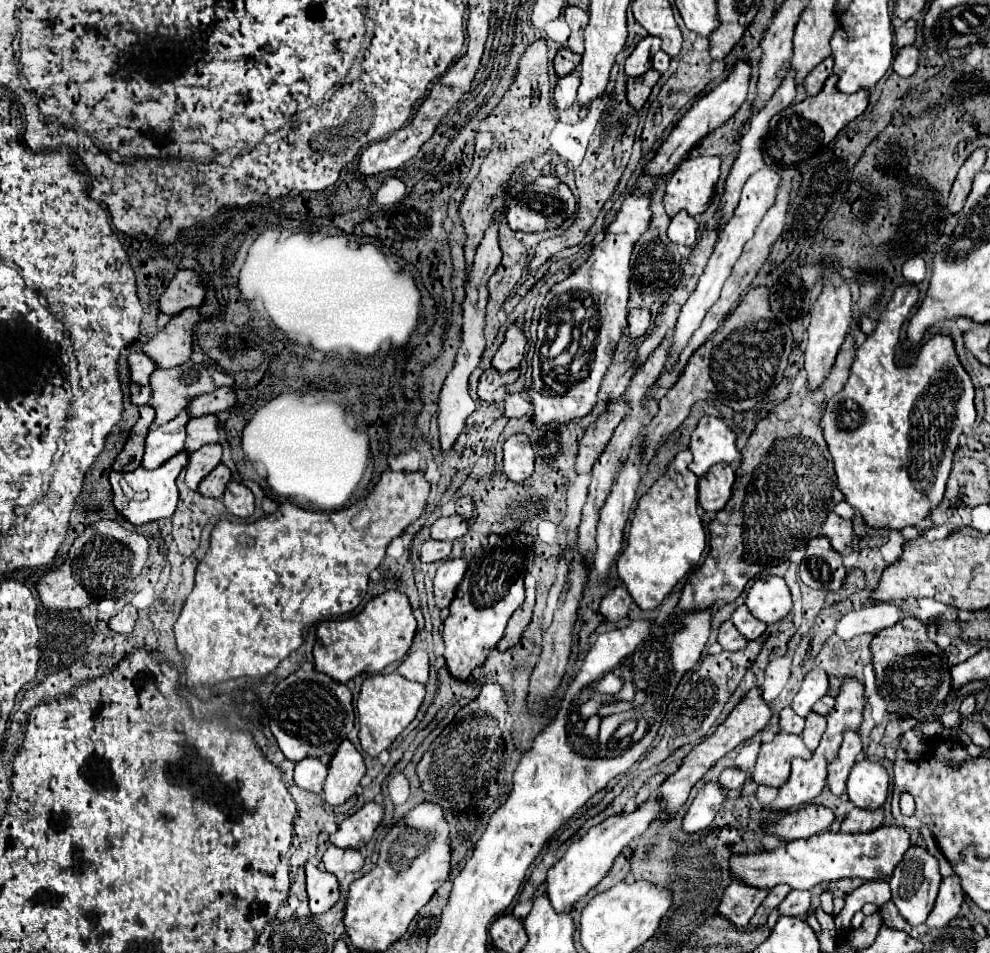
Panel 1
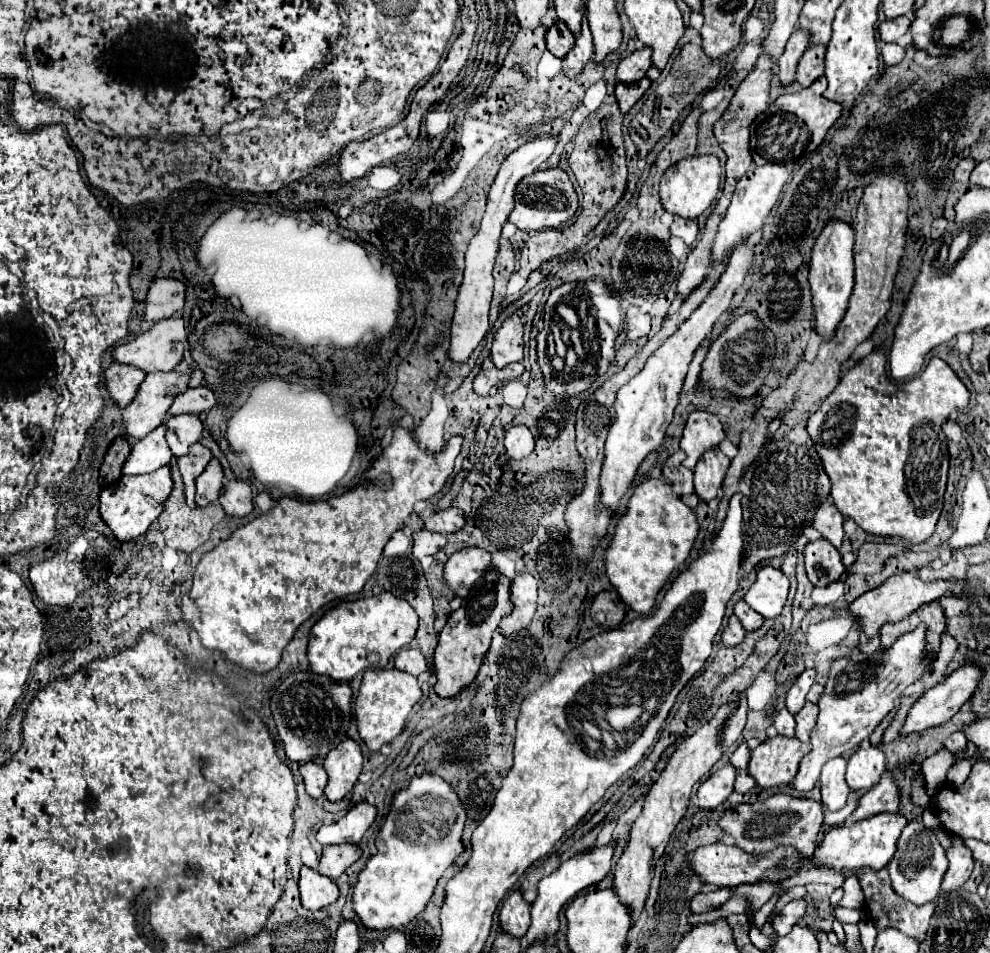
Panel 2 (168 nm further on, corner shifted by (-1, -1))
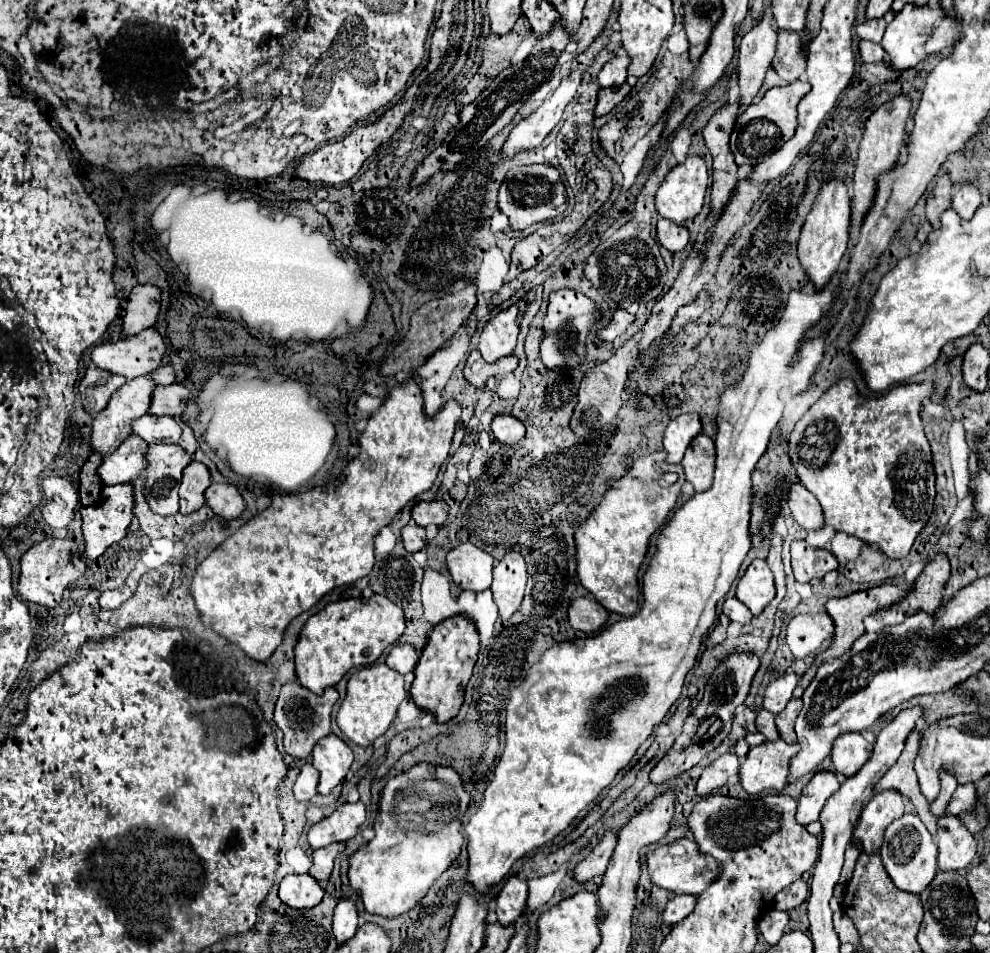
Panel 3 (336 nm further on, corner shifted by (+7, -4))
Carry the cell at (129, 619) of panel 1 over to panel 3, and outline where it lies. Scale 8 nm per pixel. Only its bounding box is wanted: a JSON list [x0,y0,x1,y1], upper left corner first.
[98,586,132,610]

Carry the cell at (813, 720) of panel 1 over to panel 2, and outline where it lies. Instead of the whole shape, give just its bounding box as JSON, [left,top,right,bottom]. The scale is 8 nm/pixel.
[794,701,818,743]

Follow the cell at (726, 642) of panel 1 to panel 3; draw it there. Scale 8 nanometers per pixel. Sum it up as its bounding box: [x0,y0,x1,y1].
[710,614,730,644]

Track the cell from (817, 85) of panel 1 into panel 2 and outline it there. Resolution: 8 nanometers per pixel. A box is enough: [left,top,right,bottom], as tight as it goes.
[796,45,826,87]

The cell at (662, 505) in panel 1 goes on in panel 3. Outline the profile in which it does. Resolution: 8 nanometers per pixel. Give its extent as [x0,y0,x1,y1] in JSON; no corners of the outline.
[576,454,684,616]

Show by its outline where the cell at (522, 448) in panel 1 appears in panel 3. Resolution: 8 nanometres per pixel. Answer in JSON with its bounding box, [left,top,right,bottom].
[492,416,526,444]

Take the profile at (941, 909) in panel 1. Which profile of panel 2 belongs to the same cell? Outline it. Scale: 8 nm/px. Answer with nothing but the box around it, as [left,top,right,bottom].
[942,833,974,891]

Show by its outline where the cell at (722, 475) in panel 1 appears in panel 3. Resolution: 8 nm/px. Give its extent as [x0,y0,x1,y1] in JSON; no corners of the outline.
[682,434,716,492]

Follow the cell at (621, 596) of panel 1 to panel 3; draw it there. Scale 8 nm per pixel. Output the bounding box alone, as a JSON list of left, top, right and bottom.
[568,596,608,634]

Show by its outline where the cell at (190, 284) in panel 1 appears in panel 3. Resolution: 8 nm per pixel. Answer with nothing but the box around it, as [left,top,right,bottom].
[122,284,162,336]

